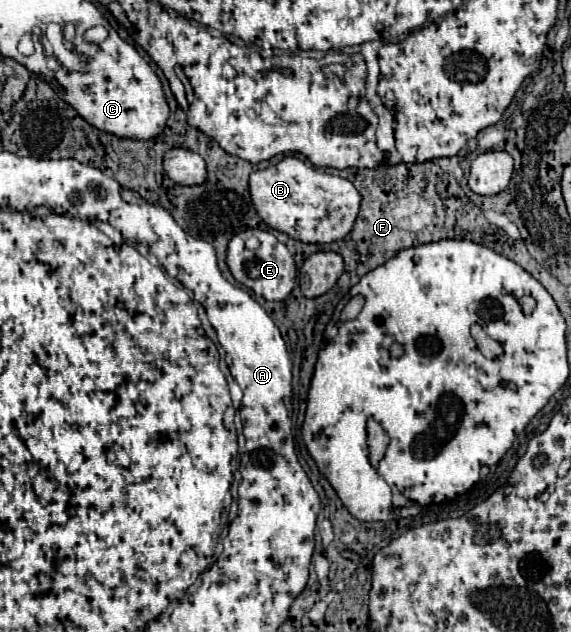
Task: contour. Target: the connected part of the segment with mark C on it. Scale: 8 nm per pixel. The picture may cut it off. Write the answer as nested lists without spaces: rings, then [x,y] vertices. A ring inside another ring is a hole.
[[[109,30],[109,38],[101,46],[81,42],[79,52],[89,52],[89,70],[73,76],[73,82],[61,82],[65,88],[65,100],[79,112],[79,116],[91,126],[119,138],[157,138],[167,124],[169,104],[165,100],[161,80],[139,52],[119,38],[115,30]]]

